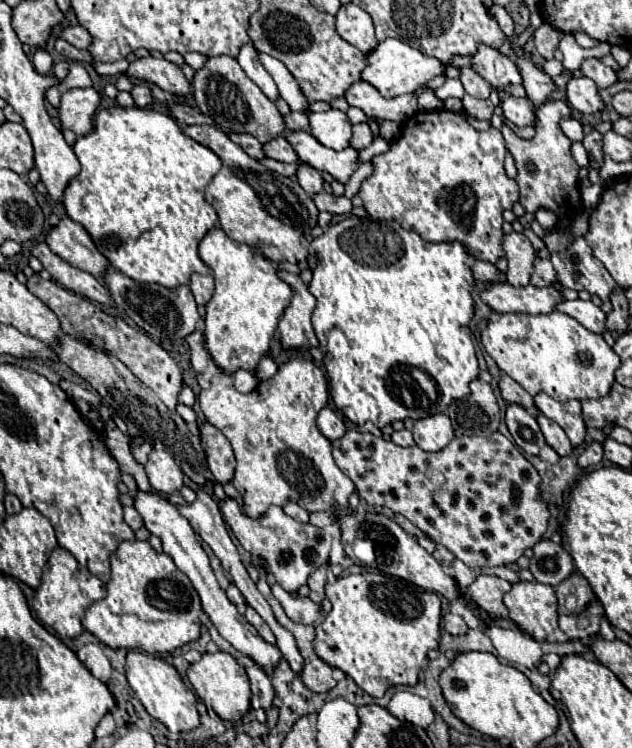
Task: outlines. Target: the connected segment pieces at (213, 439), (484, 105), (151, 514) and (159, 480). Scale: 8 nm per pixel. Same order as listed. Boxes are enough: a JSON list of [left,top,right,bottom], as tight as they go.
[[201,427,235,485],[463,95,493,121],[135,491,283,671],[145,447,183,495]]

